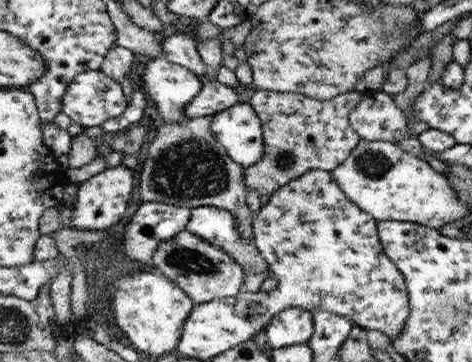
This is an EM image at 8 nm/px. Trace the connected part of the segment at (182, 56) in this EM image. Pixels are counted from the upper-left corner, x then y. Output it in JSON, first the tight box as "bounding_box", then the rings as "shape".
{"bounding_box":[162,32,207,83],"shape":[[[180,32],[180,34],[167,34],[162,44],[164,58],[179,66],[186,67],[194,74],[198,74],[204,83],[207,82],[206,65],[202,61],[196,46],[197,38],[193,32]]]}

